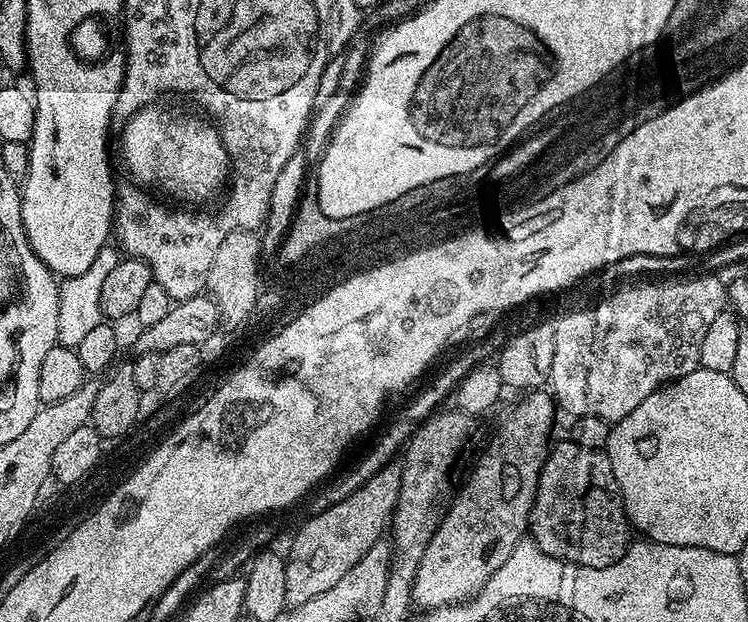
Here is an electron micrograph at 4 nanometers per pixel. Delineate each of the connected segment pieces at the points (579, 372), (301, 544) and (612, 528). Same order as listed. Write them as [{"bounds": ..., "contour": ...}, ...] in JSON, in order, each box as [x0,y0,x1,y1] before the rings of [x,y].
[{"bounds":[548,274,726,425],"contour":[[[708,274],[712,276],[695,276],[693,275],[686,282],[680,284],[671,284],[669,288],[636,288],[636,292],[624,292],[621,296],[616,296],[616,300],[606,298],[603,306],[594,306],[593,308],[584,306],[581,307],[581,312],[568,312],[560,321],[555,321],[554,324],[554,364],[550,366],[550,374],[548,375],[548,384],[550,385],[550,395],[558,405],[561,413],[569,412],[569,417],[579,418],[582,416],[593,416],[594,418],[602,418],[608,421],[609,425],[613,425],[619,422],[622,418],[626,418],[626,414],[630,414],[630,410],[634,410],[634,406],[638,406],[638,402],[646,402],[646,398],[650,398],[650,394],[654,394],[659,388],[664,387],[666,384],[672,383],[673,380],[680,380],[686,374],[690,374],[694,369],[700,367],[700,347],[702,346],[702,338],[706,334],[706,326],[710,326],[710,322],[714,322],[714,318],[718,318],[720,312],[725,311],[726,308],[726,284],[725,281],[720,281],[716,274]]]},{"bounds":[286,462,402,605],"contour":[[[388,462],[383,468],[348,497],[337,504],[321,507],[317,516],[312,516],[296,532],[292,549],[286,552],[286,598],[289,605],[305,604],[318,594],[326,594],[370,550],[381,543],[389,527],[392,513],[396,511],[398,494],[402,490],[402,467]]]},{"bounds":[528,442,630,568],"contour":[[[575,442],[567,443],[553,443],[544,459],[536,487],[536,497],[532,503],[532,513],[528,516],[530,539],[548,556],[558,560],[591,568],[610,566],[624,557],[630,543],[630,521],[627,512],[624,511],[624,499],[620,497],[620,487],[612,473],[610,458],[607,451],[583,448]]]}]

